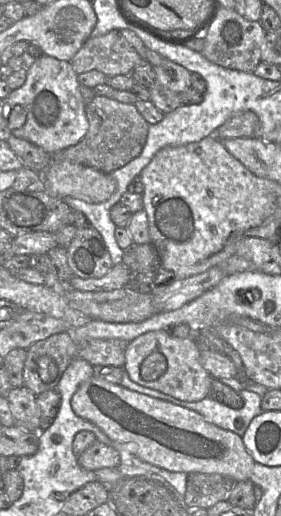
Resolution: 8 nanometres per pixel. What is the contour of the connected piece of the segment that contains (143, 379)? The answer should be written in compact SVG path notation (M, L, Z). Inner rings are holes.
M166 330L150 331L128 343L124 371L133 382L141 386L181 401L196 402L208 396L212 381L211 375L200 363L200 352L193 338L172 336Z

